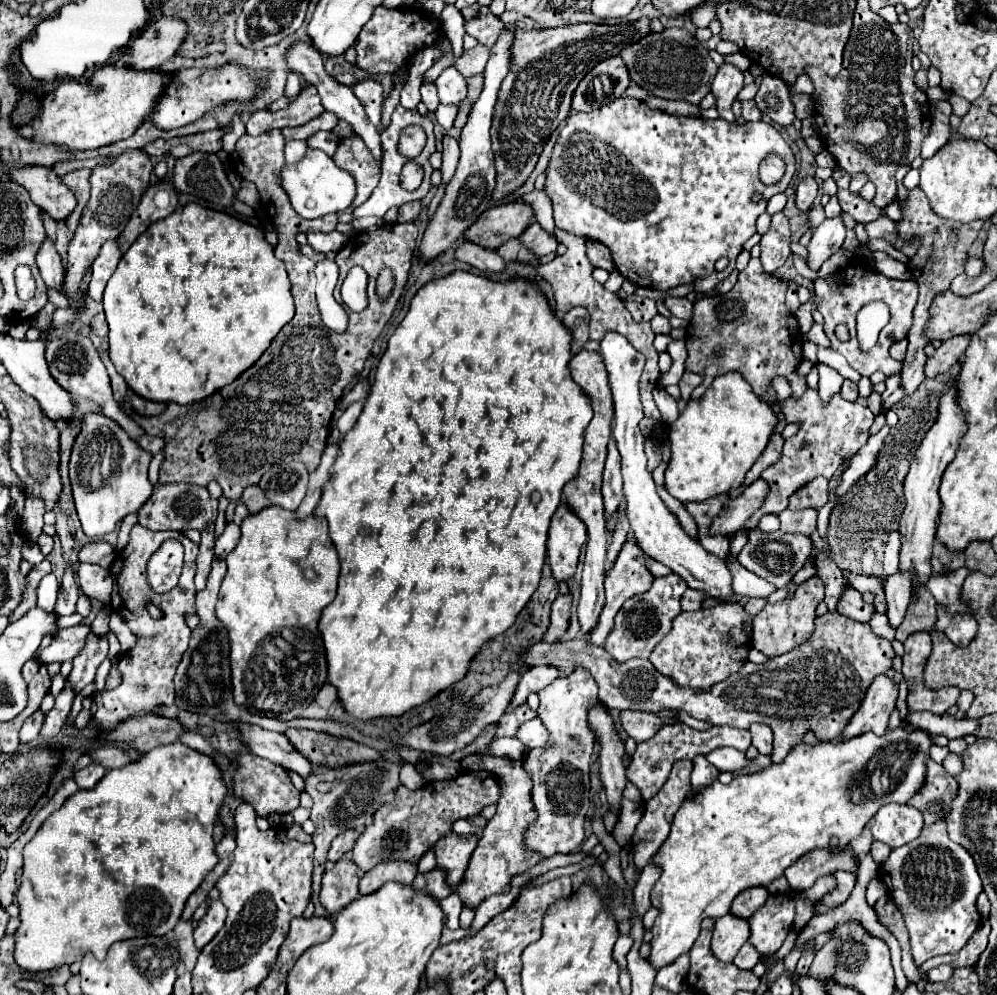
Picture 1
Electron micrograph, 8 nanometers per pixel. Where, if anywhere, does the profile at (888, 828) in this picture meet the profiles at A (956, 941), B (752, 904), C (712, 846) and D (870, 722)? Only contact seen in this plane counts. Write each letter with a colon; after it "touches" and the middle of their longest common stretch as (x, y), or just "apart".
A: touches (911, 840)
B: apart
C: touches (882, 806)
D: apart

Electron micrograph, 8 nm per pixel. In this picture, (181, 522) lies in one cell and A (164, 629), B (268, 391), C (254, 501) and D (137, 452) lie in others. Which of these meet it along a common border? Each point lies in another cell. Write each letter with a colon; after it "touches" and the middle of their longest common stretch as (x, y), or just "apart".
A: touches (158, 530)
B: touches (182, 481)
C: apart
D: touches (146, 501)

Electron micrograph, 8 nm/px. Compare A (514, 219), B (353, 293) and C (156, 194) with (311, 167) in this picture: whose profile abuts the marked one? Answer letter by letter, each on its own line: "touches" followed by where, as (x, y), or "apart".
A: apart
B: apart
C: apart

